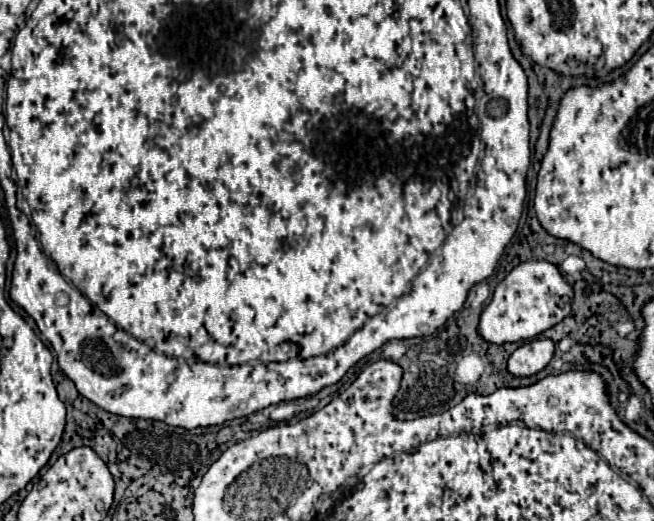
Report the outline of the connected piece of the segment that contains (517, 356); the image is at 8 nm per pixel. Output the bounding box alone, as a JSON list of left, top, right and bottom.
[507,339,555,377]

